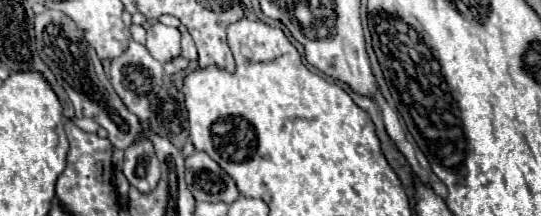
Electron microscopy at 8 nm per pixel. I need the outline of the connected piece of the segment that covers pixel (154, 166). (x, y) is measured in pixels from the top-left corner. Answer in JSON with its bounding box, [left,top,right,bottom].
[123,140,159,194]

